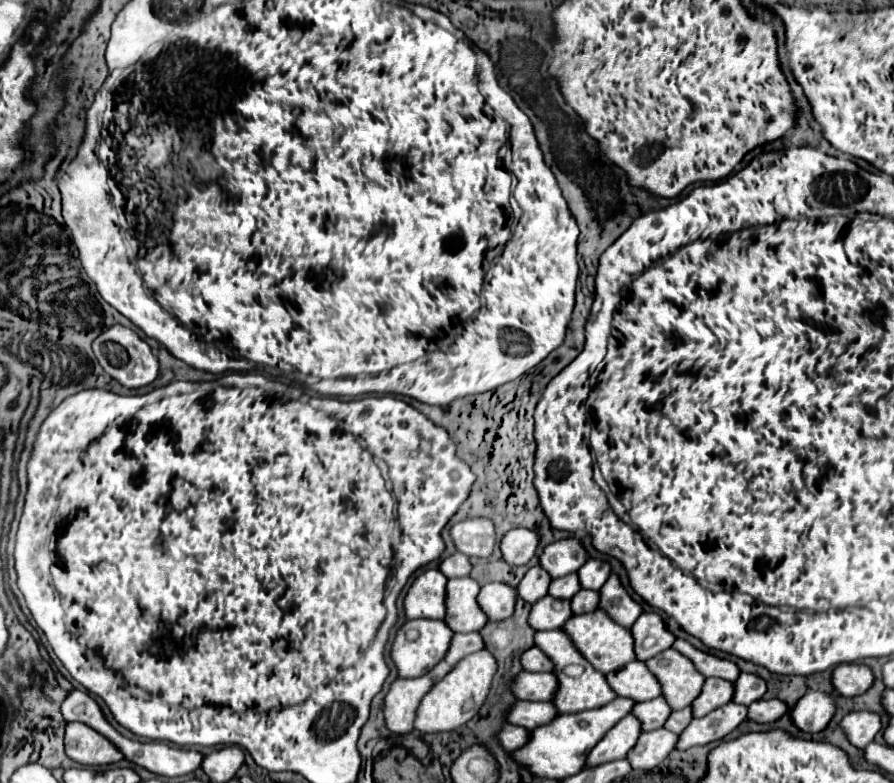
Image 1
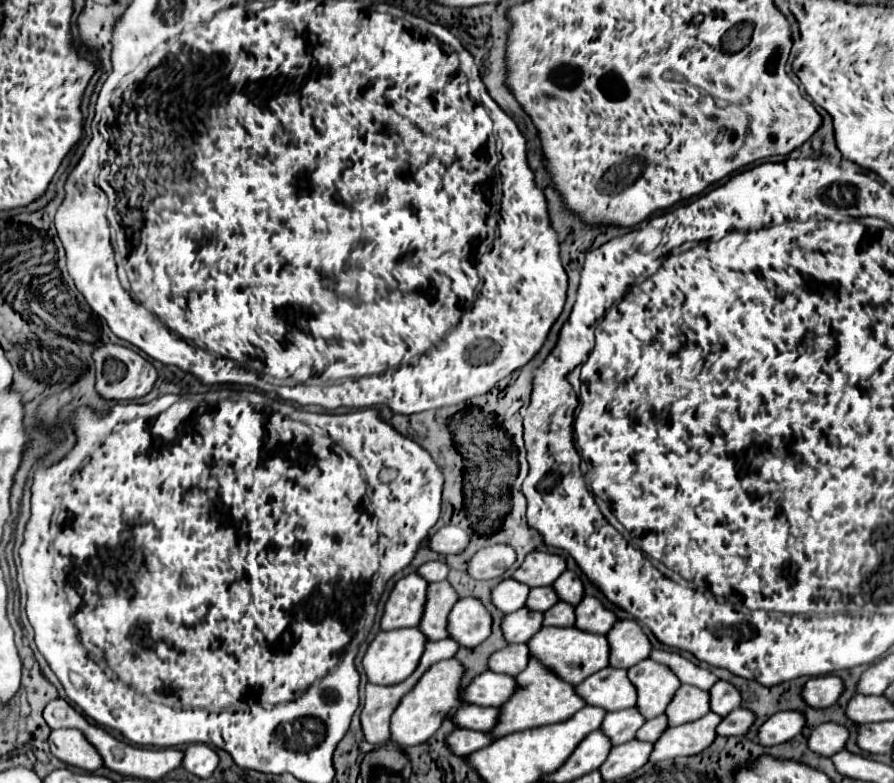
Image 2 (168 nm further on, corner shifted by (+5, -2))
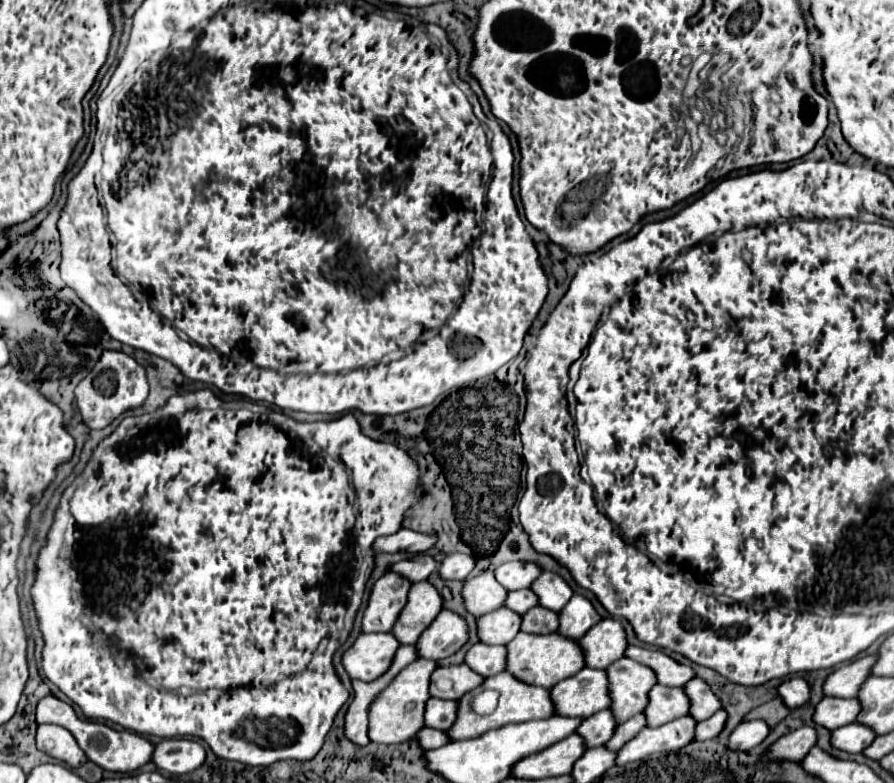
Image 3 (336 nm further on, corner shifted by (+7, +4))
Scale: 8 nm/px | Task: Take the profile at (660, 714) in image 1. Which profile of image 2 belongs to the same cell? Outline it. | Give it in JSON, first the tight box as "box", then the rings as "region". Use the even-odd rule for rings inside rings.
{"box":[601,706,645,744],"region":[[[637,706],[621,712],[609,712],[601,724],[601,730],[611,738],[611,742],[623,744],[635,738],[637,730],[645,724],[645,718],[641,712],[637,712]]]}

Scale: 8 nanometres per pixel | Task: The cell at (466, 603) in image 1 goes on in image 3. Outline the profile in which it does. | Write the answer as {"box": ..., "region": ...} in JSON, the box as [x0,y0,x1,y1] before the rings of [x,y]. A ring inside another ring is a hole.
{"box":[391,582,441,644],"region":[[[415,582],[407,594],[407,604],[401,610],[391,634],[399,638],[399,644],[415,644],[421,632],[441,612],[441,596],[429,582]]]}

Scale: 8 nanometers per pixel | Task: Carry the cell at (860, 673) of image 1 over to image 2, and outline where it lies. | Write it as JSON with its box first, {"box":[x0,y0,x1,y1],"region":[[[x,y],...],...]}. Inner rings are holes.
{"box":[803,676,845,708],"region":[[[819,676],[811,678],[803,688],[803,698],[813,708],[827,708],[839,700],[845,684],[839,676]]]}

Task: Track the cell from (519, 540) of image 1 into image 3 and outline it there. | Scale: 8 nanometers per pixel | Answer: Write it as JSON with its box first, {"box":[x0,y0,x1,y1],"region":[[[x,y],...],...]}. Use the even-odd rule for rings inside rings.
{"box":[439,554,475,580],"region":[[[451,554],[439,562],[439,578],[441,580],[463,580],[475,566],[475,558],[469,554]]]}

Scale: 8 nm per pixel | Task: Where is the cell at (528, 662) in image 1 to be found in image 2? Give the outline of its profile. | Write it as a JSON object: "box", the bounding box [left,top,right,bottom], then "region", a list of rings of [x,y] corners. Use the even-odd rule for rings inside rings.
{"box":[489,644,529,676],"region":[[[511,644],[511,646],[503,648],[503,650],[497,650],[489,658],[489,670],[517,676],[519,672],[525,670],[527,662],[529,662],[529,648],[527,648],[527,644]]]}

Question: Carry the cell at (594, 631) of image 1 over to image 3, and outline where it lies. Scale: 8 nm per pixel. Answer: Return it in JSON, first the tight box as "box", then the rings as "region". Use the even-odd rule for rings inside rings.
{"box":[505,632,585,688],"region":[[[519,632],[509,644],[507,644],[507,666],[505,670],[511,672],[513,678],[519,678],[519,682],[527,682],[531,686],[543,686],[551,688],[555,682],[561,682],[573,674],[577,674],[585,666],[583,652],[577,646],[575,640],[559,636],[557,632],[547,636],[527,634]]]}

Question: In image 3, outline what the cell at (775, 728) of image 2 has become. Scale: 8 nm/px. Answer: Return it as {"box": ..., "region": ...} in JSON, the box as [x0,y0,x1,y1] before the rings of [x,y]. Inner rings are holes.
{"box":[727,720,769,750],"region":[[[763,720],[741,722],[731,732],[731,736],[727,740],[727,746],[731,746],[731,750],[751,750],[759,742],[763,742],[767,734],[769,734],[769,728],[767,728],[767,724]]]}

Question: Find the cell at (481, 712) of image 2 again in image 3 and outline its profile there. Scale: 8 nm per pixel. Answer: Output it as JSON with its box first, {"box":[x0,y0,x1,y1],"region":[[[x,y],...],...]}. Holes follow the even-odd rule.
{"box":[423,698,457,730],"region":[[[429,698],[423,714],[423,724],[427,728],[437,728],[437,730],[447,730],[447,726],[453,724],[457,712],[457,704],[451,700],[441,700],[441,698]]]}

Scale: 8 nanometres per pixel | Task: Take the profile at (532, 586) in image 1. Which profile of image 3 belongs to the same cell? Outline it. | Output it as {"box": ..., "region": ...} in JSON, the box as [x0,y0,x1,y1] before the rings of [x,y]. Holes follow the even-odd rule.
{"box":[461,572,507,616],"region":[[[483,572],[475,578],[467,578],[461,588],[465,610],[473,616],[483,616],[501,608],[505,596],[507,590],[495,580],[493,572]]]}

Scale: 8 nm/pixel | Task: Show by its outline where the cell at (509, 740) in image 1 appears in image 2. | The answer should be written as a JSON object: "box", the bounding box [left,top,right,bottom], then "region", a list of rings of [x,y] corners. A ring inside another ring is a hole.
{"box":[447,730,495,756],"region":[[[455,730],[453,734],[447,736],[447,746],[451,748],[453,754],[459,754],[459,756],[469,756],[489,744],[493,744],[495,738],[493,734],[489,732],[473,732],[473,730]]]}

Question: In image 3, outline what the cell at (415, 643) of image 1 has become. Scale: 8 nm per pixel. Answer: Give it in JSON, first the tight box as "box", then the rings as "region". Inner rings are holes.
{"box":[341,634,399,682],"region":[[[359,634],[351,648],[347,648],[341,656],[341,664],[349,678],[357,678],[363,682],[371,682],[379,678],[393,660],[399,642],[393,634]]]}

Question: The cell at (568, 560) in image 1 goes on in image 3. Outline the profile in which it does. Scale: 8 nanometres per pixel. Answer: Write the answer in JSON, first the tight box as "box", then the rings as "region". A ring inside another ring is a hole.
{"box":[495,562,541,590],"region":[[[507,562],[495,570],[497,582],[507,590],[529,588],[531,582],[541,574],[541,568],[533,562]]]}

